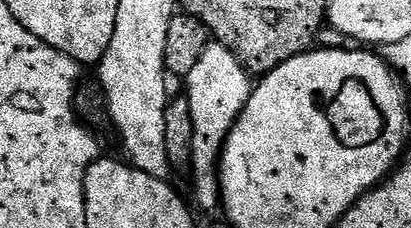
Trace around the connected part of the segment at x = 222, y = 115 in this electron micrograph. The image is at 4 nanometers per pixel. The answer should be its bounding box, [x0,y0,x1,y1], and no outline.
[187,41,253,211]

